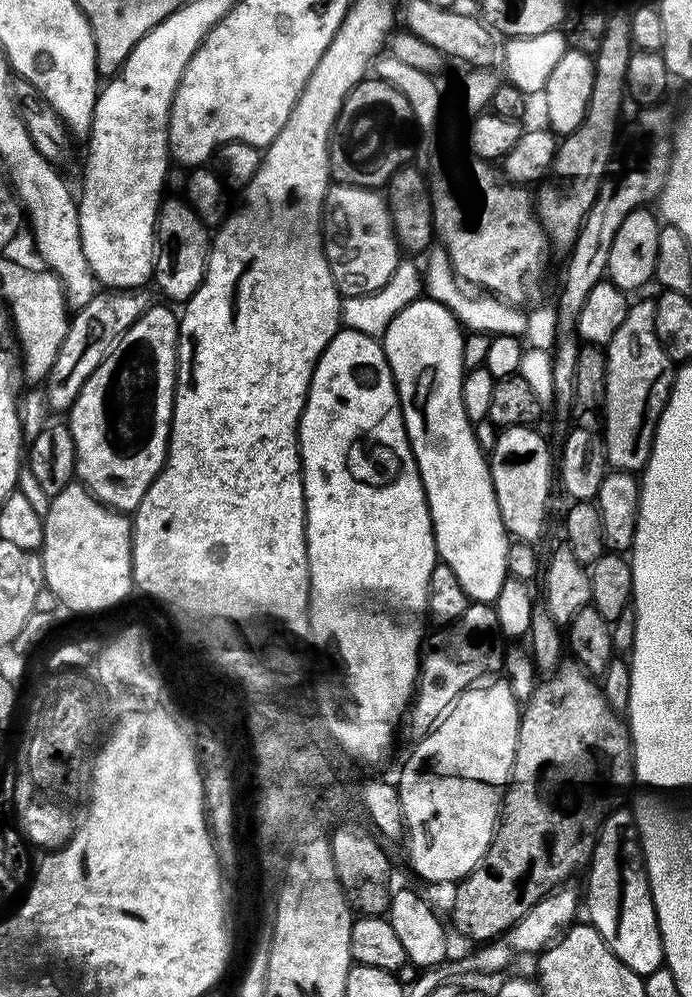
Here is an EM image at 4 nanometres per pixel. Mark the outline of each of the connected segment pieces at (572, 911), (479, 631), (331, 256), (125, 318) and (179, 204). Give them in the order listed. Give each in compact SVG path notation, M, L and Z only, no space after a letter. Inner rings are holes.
M561 886L554 892L543 896L541 900L529 912L521 918L506 933L506 939L497 938L491 942L481 943L473 950L469 956L464 956L460 960L460 968L464 972L481 972L484 976L492 976L495 972L500 972L507 966L508 962L513 961L514 953L539 954L548 947L549 944L560 939L562 933L571 928L577 919L576 907L581 907L582 896L574 889L568 888L572 886ZM508 940L508 944L507 941ZM512 948L515 951L512 954Z
M469 603L462 618L436 630L433 636L431 633L422 648L420 677L416 680L414 699L402 721L403 735L405 732L411 738L419 738L431 732L466 689L483 681L487 672L499 673L506 651L505 645L500 643L500 627L492 604Z
M349 184L329 187L324 200L322 231L324 253L330 274L341 297L365 296L390 282L390 274L400 265L402 249L392 229L390 204L379 191Z
M135 288L123 290L100 290L82 310L78 310L69 319L66 338L62 342L62 350L58 350L58 358L48 371L46 381L47 407L54 413L67 413L72 403L78 398L82 386L98 370L98 366L116 349L120 336L138 322L138 318L150 306L147 291Z
M165 199L160 205L160 213L156 215L156 262L152 265L152 275L154 285L165 296L165 301L187 302L198 290L198 286L202 286L208 269L210 232L198 214L194 214L187 199L179 199Z

